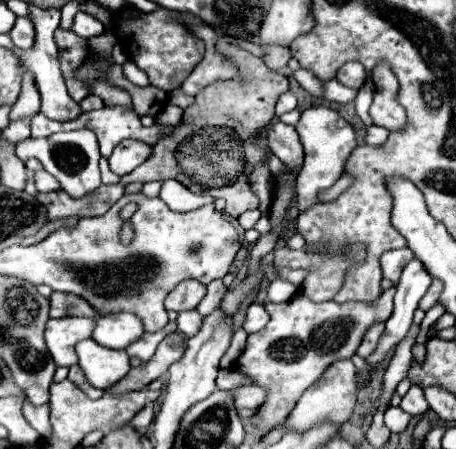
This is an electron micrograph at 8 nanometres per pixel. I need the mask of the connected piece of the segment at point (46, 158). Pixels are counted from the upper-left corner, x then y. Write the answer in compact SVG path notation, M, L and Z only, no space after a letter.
M91 130L59 132L49 138L27 138L17 144L17 156L21 160L37 158L43 164L43 168L61 182L61 188L75 198L85 196L87 192L93 192L101 184L101 174L99 174L101 154L99 154L97 138Z

